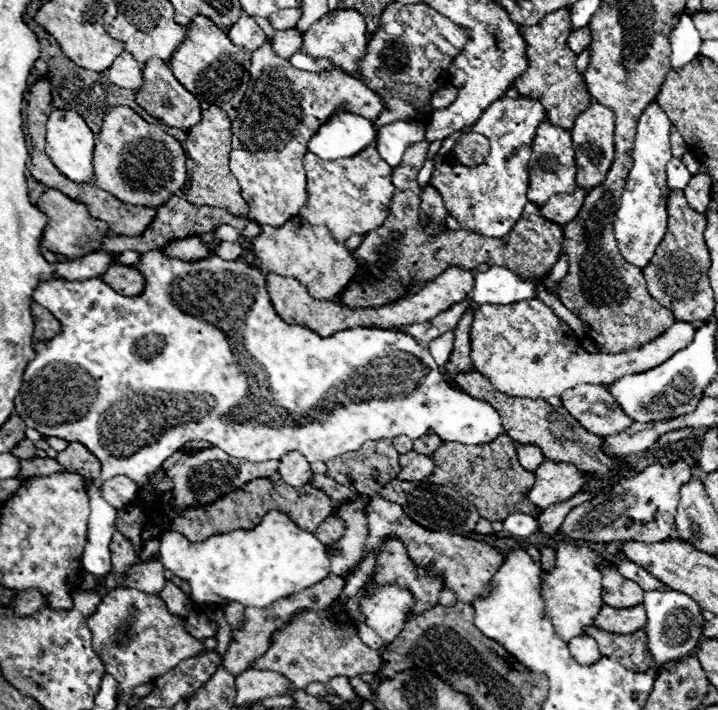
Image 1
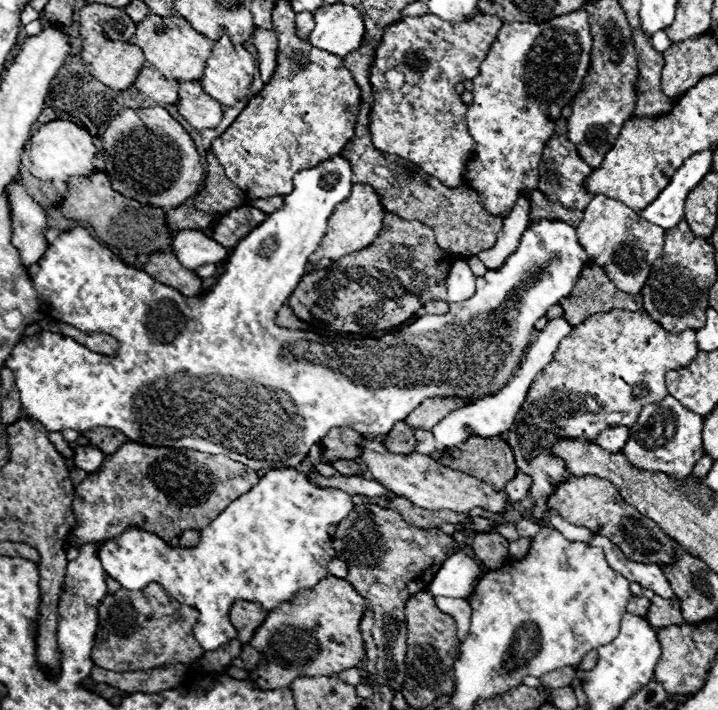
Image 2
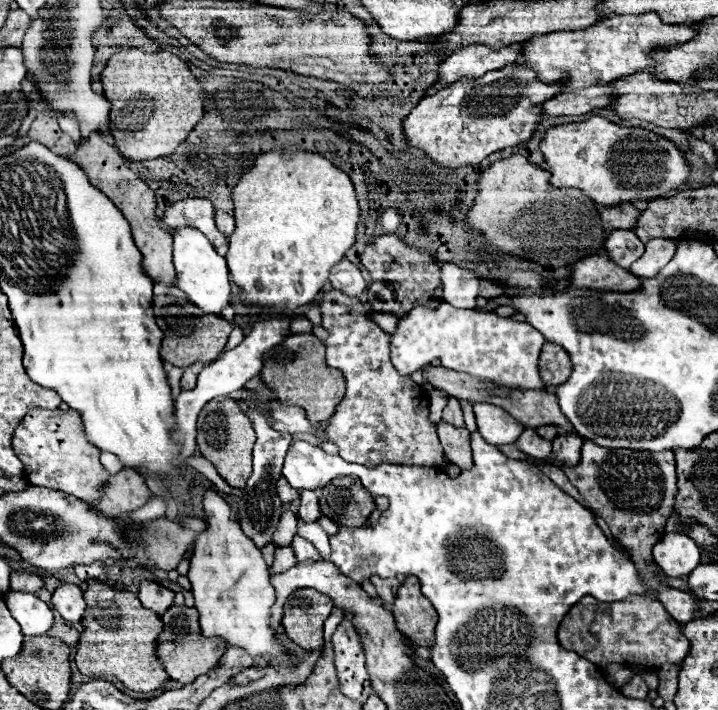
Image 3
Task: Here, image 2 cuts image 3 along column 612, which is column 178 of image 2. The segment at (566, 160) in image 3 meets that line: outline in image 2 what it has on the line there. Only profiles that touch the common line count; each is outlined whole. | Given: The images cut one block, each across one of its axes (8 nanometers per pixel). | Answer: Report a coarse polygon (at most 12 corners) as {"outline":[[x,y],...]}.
{"outline":[[160,106],[104,132],[112,188],[176,208],[204,180],[190,134]]}

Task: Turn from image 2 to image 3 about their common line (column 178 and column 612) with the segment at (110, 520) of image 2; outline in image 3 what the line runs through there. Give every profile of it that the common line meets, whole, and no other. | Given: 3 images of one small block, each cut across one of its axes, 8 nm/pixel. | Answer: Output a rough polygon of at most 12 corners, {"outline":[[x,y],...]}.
{"outline":[[584,442],[564,470],[680,624],[696,606],[654,576],[676,500],[672,450]]}

